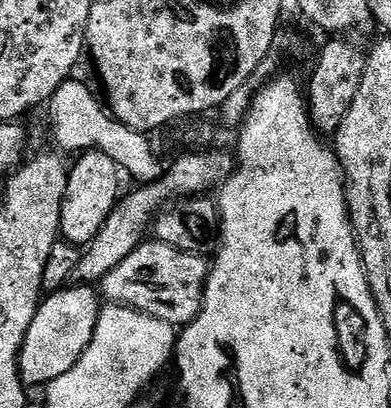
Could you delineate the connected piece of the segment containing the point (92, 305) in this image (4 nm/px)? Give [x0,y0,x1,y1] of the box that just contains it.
[18,286,100,387]

